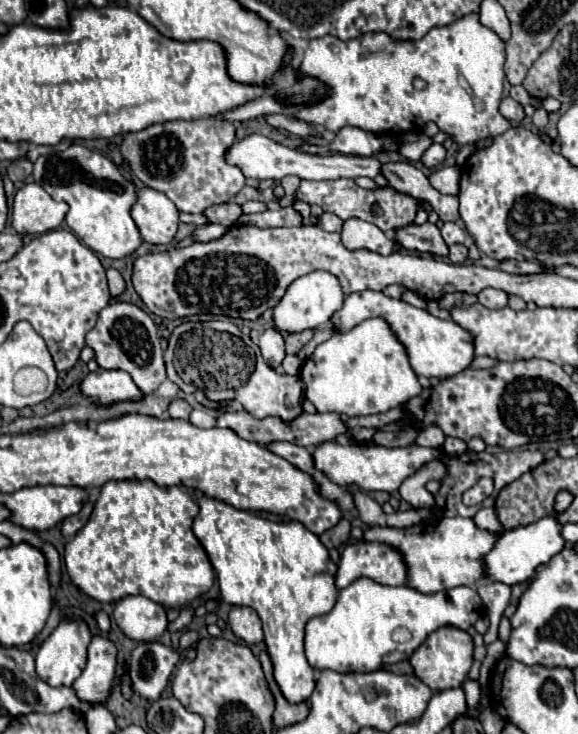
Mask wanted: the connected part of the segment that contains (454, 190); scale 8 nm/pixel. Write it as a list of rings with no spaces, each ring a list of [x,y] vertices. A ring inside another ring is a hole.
[[[442,167],[442,169],[434,171],[428,179],[430,179],[430,185],[434,189],[438,189],[440,193],[458,195],[458,181],[460,181],[458,167]]]

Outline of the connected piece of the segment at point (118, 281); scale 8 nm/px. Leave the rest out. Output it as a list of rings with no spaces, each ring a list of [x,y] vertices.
[[[108,269],[106,275],[108,275],[108,285],[110,285],[110,295],[112,295],[112,297],[122,295],[124,289],[126,289],[126,283],[124,283],[122,275],[120,275],[116,269]]]

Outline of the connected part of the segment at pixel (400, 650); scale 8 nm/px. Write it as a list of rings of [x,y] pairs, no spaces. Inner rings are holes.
[[[356,579],[338,591],[336,605],[330,613],[312,617],[306,623],[304,653],[316,671],[374,671],[382,665],[410,659],[430,631],[436,631],[442,625],[454,625],[458,629],[472,627],[482,613],[480,601],[482,599],[474,587],[454,587],[436,595],[424,595],[408,585],[388,587],[374,583],[372,579]],[[398,627],[408,629],[412,639],[406,643],[396,643],[392,633]]]

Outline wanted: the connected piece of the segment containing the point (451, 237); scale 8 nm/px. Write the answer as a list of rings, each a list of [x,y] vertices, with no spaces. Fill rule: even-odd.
[[[444,223],[442,227],[442,237],[448,245],[454,243],[466,243],[466,231],[462,229],[460,223]]]

